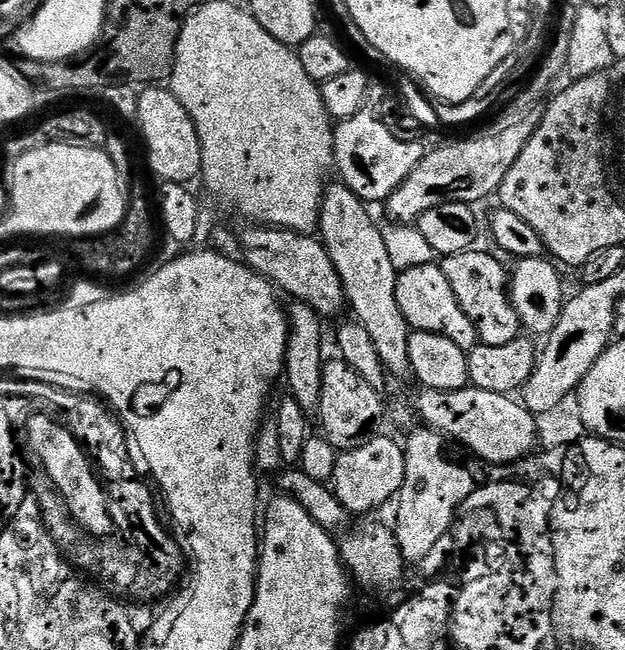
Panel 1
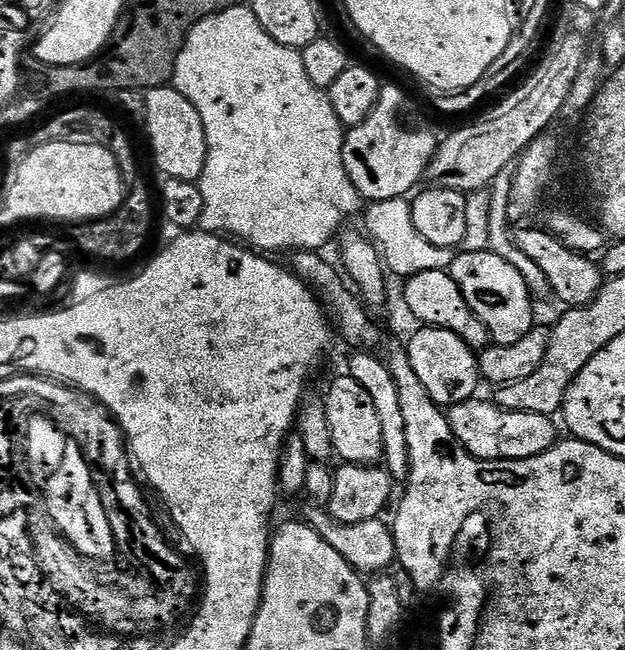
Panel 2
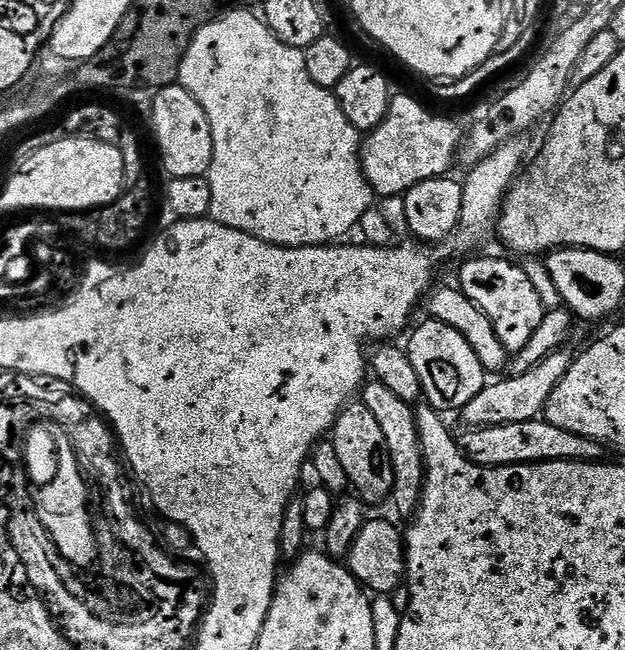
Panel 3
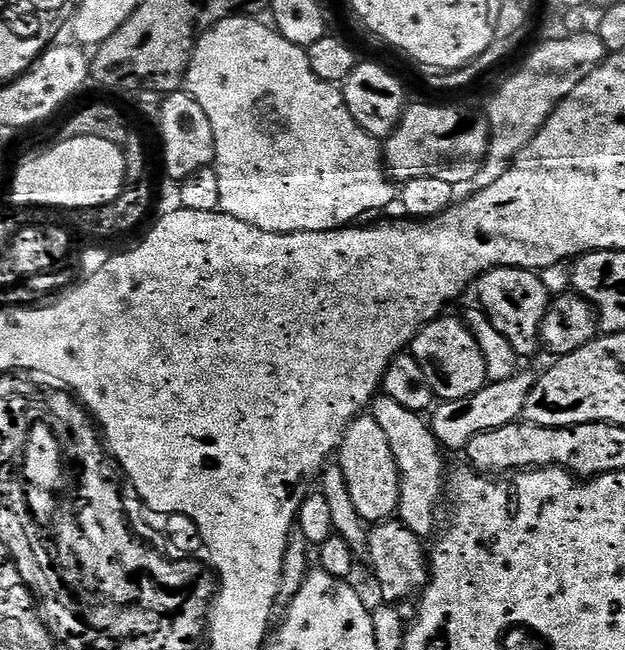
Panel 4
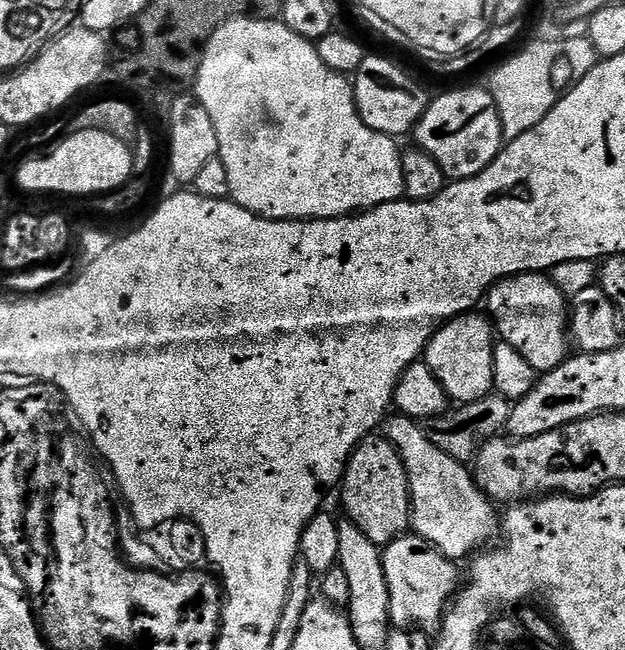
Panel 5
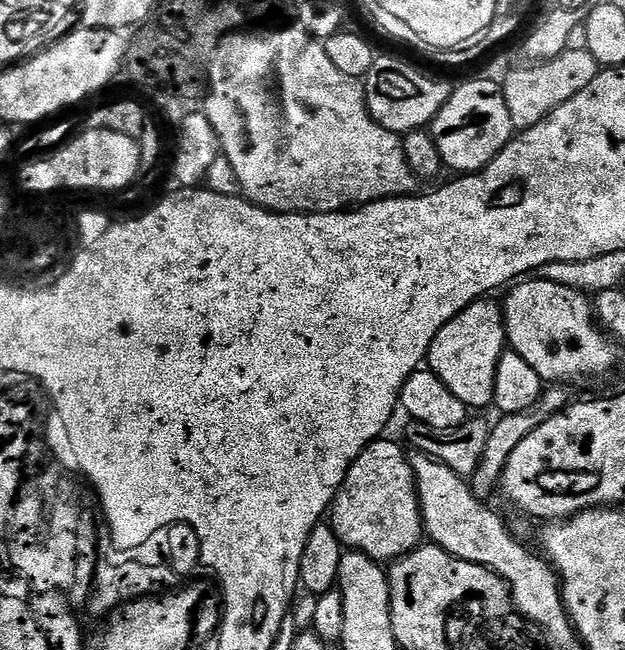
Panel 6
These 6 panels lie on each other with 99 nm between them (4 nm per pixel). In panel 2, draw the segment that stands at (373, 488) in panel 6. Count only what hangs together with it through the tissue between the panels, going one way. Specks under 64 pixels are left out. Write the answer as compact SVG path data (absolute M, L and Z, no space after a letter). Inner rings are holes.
M341 374L328 388L328 393L323 393L327 421L330 424L330 433L333 439L333 450L337 457L345 465L379 465L384 459L384 447L382 446L382 425L378 423L378 410L366 394L366 389L360 383L354 382L354 378L347 374Z

